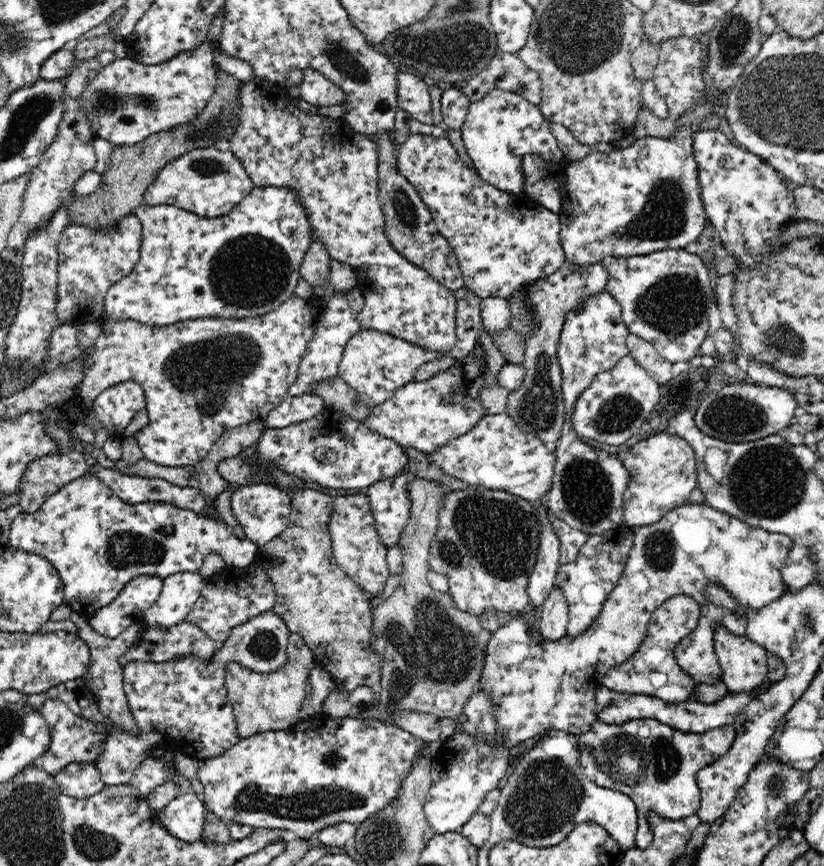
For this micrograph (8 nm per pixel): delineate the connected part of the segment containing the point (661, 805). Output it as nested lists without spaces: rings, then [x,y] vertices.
[[[656,719],[629,720],[622,724],[596,721],[588,732],[578,736],[583,774],[598,786],[626,793],[636,803],[638,826],[635,834],[635,848],[642,850],[652,844],[652,829],[646,823],[646,812],[656,812],[658,816],[672,820],[682,820],[687,816],[696,815],[700,800],[696,773],[724,756],[729,751],[732,742],[734,742],[732,725],[712,728],[702,734],[694,734],[682,733]]]

